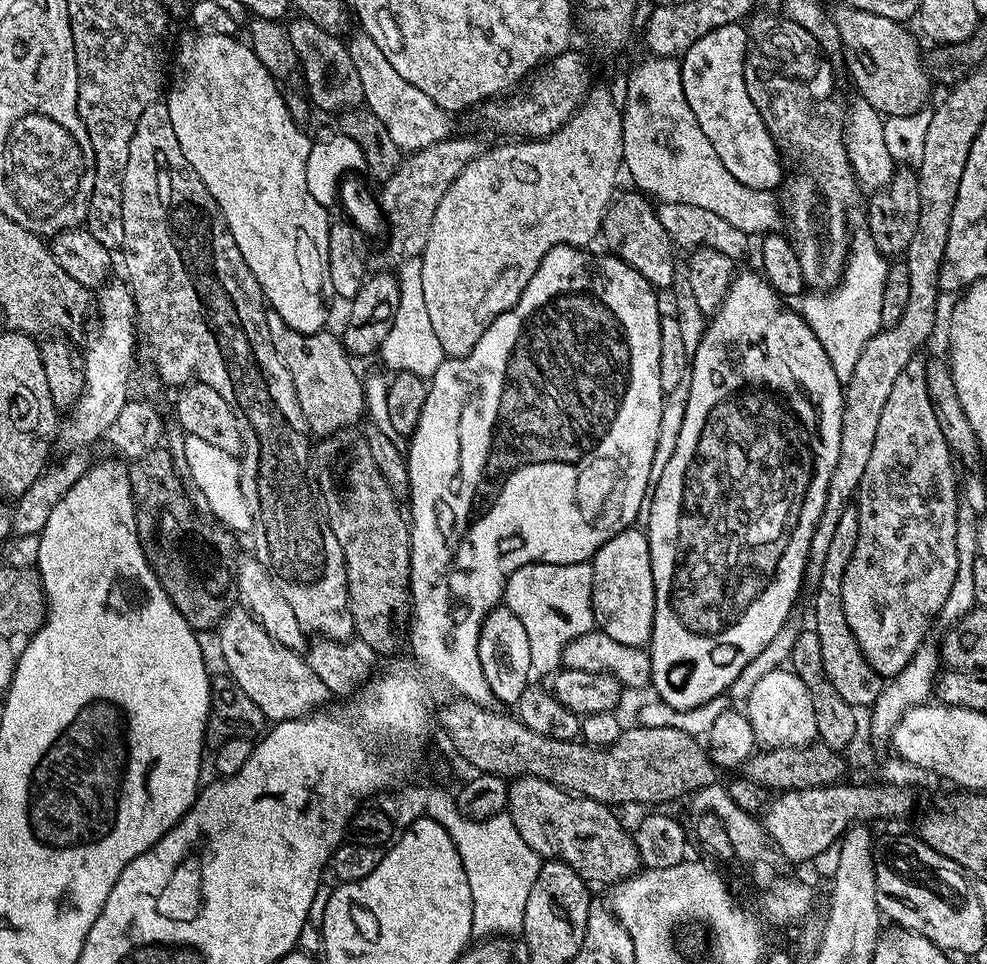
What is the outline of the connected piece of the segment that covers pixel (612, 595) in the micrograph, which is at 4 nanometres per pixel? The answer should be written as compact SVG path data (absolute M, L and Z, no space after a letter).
M633 526L614 534L614 538L603 544L592 557L592 615L595 627L614 642L644 648L652 639L656 591L648 538L638 529Z

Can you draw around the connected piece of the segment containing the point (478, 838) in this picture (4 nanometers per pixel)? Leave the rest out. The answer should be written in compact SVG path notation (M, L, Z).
M501 814L492 826L468 826L472 828L448 828L450 838L462 858L466 870L466 882L470 882L472 899L472 934L476 938L491 938L519 933L526 918L526 898L534 887L534 878L542 857L526 844L518 826L514 826L511 815Z

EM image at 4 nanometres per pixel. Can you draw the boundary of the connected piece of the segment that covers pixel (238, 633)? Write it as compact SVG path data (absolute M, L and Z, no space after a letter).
M234 608L226 623L218 627L220 650L229 670L229 677L262 710L265 719L273 723L299 720L321 707L328 698L322 678L295 649L277 643L260 621L248 618L244 610Z

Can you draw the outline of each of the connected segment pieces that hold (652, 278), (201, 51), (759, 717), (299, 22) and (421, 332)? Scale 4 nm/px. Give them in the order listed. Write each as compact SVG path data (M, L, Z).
M631 190L626 196L617 195L604 213L602 240L621 264L627 264L644 283L653 289L668 288L676 276L676 264L672 261L674 243L662 222L656 216L653 205L637 191Z
M188 30L176 48L176 65L173 68L171 65L170 83L166 88L166 103L170 110L170 126L174 126L174 138L178 138L178 146L182 150L182 154L186 154L186 162L190 162L190 166L198 174L198 178L202 178L206 190L210 190L214 202L219 206L228 232L234 238L246 266L252 272L252 280L255 287L262 293L263 299L280 315L282 322L286 322L286 326L290 326L299 332L319 332L327 325L324 323L328 320L328 308L324 305L324 290L326 292L326 281L328 280L327 246L330 212L329 209L319 205L307 189L306 164L313 141L308 140L307 134L304 133L305 129L296 124L294 118L291 117L286 108L286 102L283 100L281 86L272 76L269 65L263 59L261 60L236 36L197 34L195 31Z
M787 667L770 670L755 683L746 707L755 739L764 746L807 745L817 739L814 702L795 672Z
M296 18L293 24L287 25L287 40L293 43L303 68L303 79L306 85L311 107L324 112L345 114L359 109L364 104L362 78L358 78L358 66L354 66L354 58L350 58L347 43L339 40L335 31L327 32L314 22Z
M398 268L396 277L400 290L399 306L395 312L390 334L386 336L386 342L381 348L380 358L383 358L392 372L410 372L427 379L437 372L446 357L441 342L434 335L430 314L427 313L422 276L404 276L404 272Z

